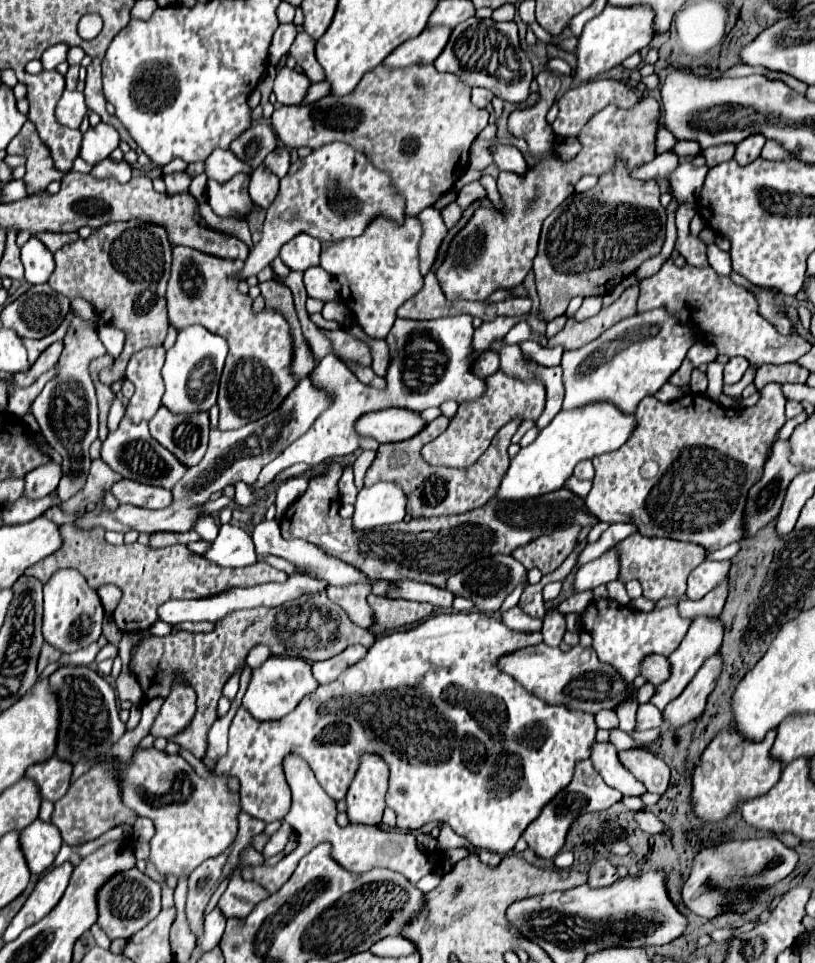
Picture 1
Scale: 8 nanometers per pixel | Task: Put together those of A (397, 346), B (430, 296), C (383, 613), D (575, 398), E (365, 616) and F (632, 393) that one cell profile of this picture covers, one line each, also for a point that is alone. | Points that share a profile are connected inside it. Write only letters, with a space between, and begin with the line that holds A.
A
B
C
D F
E

